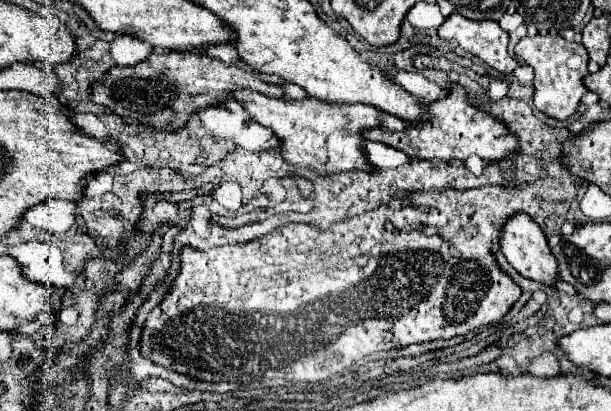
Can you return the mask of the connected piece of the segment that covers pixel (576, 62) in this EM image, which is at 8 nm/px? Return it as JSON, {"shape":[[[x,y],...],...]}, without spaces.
{"shape":[[[536,35],[524,37],[516,45],[516,57],[528,63],[534,69],[534,105],[548,117],[566,121],[578,107],[586,87],[582,79],[588,75],[588,53],[584,45],[570,43],[562,37],[552,35]]]}

